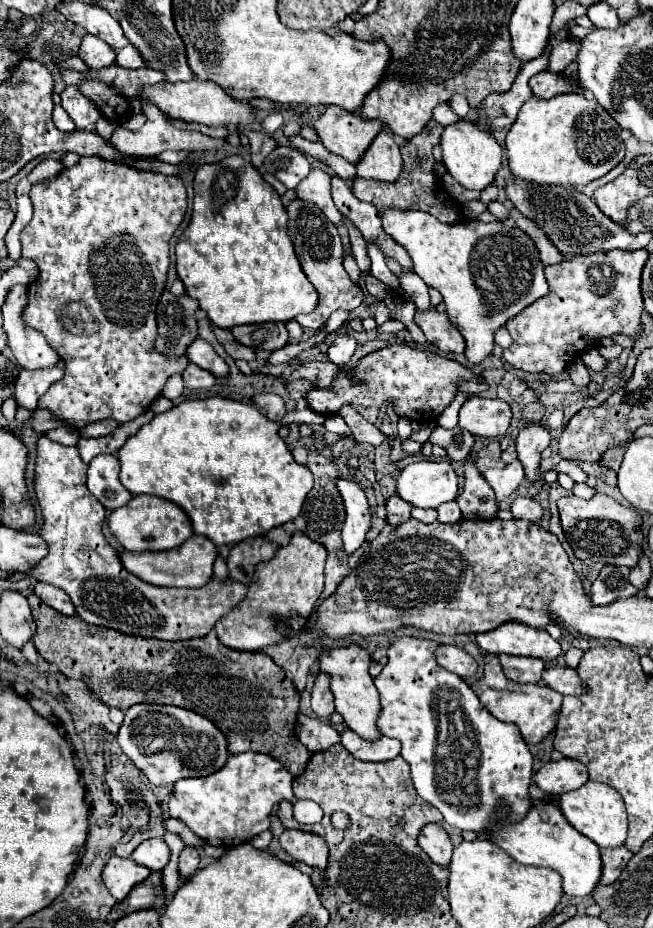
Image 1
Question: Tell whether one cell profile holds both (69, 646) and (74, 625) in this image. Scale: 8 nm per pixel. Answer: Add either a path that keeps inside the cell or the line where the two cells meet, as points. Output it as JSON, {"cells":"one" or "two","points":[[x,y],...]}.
{"cells":"one","points":[[74,642]]}

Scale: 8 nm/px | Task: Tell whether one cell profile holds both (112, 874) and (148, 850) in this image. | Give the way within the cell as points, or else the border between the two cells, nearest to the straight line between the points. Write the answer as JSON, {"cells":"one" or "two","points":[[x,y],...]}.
{"cells":"two","points":[[129,858],[134,860],[134,862],[137,862],[138,864],[141,864],[142,866],[149,868],[151,871]]}

